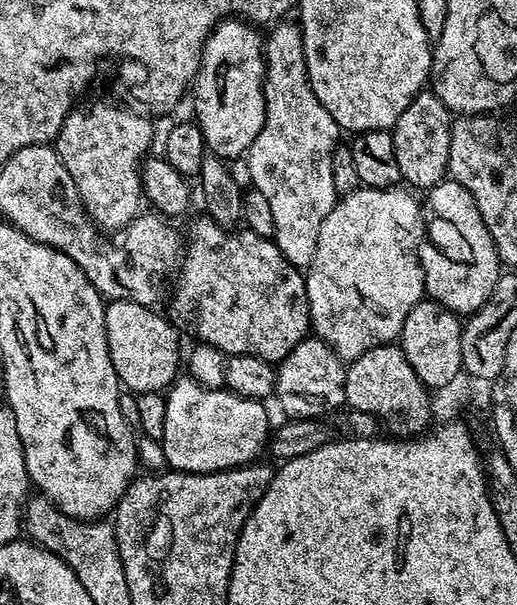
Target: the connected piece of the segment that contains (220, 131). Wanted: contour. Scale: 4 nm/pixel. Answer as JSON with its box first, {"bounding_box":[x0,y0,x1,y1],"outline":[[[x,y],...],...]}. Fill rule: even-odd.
{"bounding_box":[190,21,264,161],"outline":[[[221,21],[209,35],[204,46],[200,71],[190,88],[191,98],[196,98],[194,122],[200,127],[209,152],[225,161],[247,156],[254,137],[264,124],[264,48],[262,35],[255,26],[244,21]]]}

